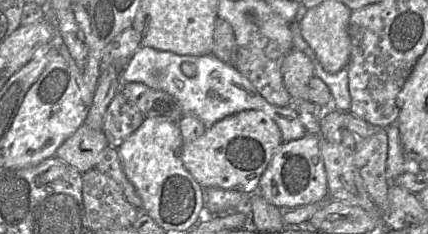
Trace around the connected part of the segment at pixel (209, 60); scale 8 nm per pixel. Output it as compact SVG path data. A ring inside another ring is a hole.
M140 46L122 70L121 81L124 84L142 83L152 89L172 95L181 106L182 115L196 116L205 129L235 113L256 110L264 112L275 121L280 129L283 142L301 139L307 132L293 107L278 107L270 104L234 66L223 63L213 55L178 55L169 51ZM185 62L196 66L196 74L193 77L188 77L182 72L181 65Z

